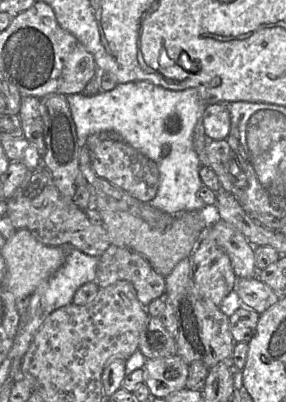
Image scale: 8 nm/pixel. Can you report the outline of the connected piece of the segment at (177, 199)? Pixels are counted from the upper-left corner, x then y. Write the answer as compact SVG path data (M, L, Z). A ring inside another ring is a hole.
M131 81L92 96L75 93L66 95L66 98L80 148L95 133L117 135L118 139L157 163L160 184L156 196L149 202L153 207L169 214L179 214L200 211L205 206L198 195L203 185L199 175L202 165L193 147L193 136L207 104L195 88L170 90L149 81ZM165 144L171 145L171 151L163 157Z

